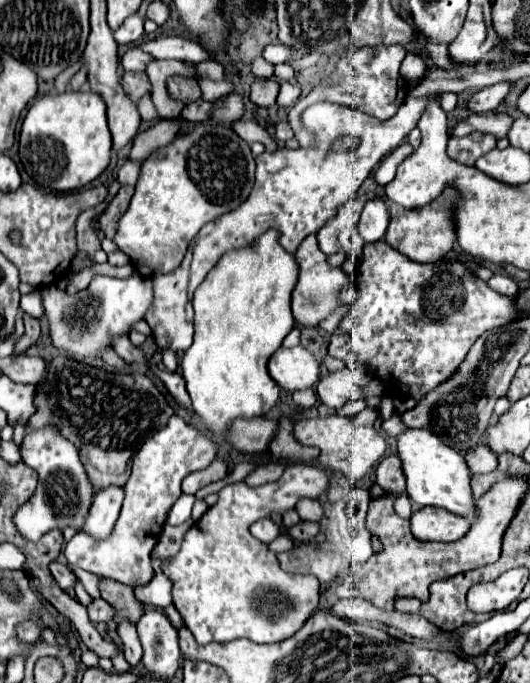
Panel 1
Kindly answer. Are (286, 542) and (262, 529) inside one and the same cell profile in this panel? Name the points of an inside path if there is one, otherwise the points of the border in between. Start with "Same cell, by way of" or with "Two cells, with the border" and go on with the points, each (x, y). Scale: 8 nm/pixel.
Two cells, with the border (267, 544), (270, 544), (272, 541), (274, 541), (274, 539), (276, 539), (278, 535), (281, 535), (281, 532), (283, 530)

